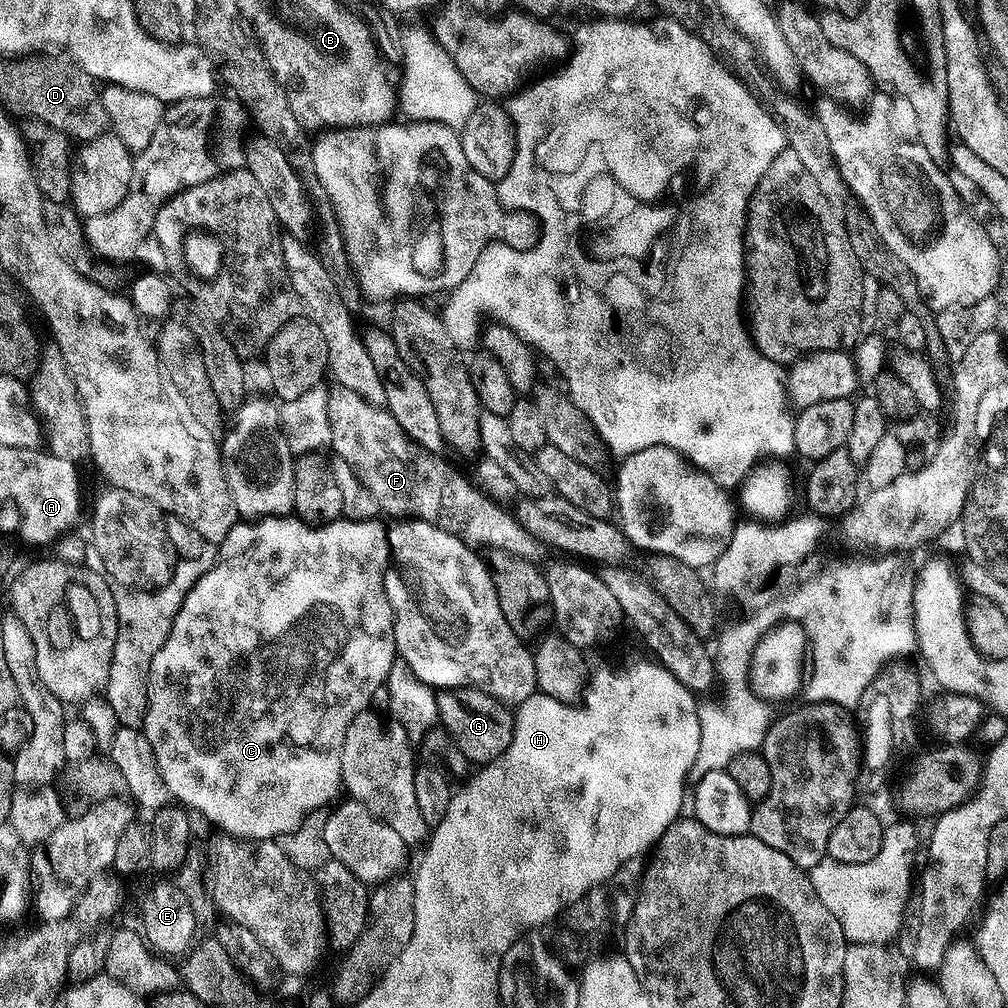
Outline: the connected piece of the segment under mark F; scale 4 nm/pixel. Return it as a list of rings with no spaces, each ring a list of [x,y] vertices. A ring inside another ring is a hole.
[[[336,386],[329,394],[329,418],[333,434],[331,451],[351,466],[356,477],[374,494],[374,498],[378,498],[381,509],[385,513],[389,512],[392,518],[425,520],[454,534],[462,543],[469,546],[481,544],[481,549],[484,550],[489,548],[510,550],[527,560],[537,559],[536,555],[542,551],[542,545],[517,523],[515,515],[502,509],[505,507],[481,491],[471,479],[468,481],[462,473],[455,472],[443,460],[445,458],[443,455],[418,446],[418,442],[410,439],[402,430],[402,426],[394,422],[387,408],[366,402],[366,398],[354,394],[354,390]]]

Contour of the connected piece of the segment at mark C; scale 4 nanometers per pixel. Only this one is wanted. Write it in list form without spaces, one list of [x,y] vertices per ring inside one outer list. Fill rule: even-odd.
[[[270,516],[267,518],[257,519],[255,522],[237,522],[230,530],[230,534],[226,534],[226,538],[218,545],[220,557],[216,560],[216,565],[205,567],[204,573],[200,575],[198,580],[194,582],[192,589],[182,602],[182,606],[178,610],[178,614],[174,618],[174,622],[170,626],[170,634],[166,638],[166,642],[162,642],[162,646],[158,650],[158,654],[154,654],[154,662],[150,662],[150,678],[148,679],[148,708],[144,712],[144,723],[142,731],[146,739],[150,742],[150,746],[154,752],[156,766],[162,776],[162,782],[166,782],[168,787],[168,795],[173,801],[179,802],[185,809],[194,810],[204,815],[209,825],[216,824],[221,833],[236,836],[240,840],[276,840],[282,835],[290,834],[298,830],[302,826],[304,819],[312,811],[318,811],[325,807],[327,800],[335,801],[337,799],[336,791],[339,793],[342,788],[340,779],[340,767],[342,766],[342,742],[346,739],[346,726],[350,726],[350,722],[354,722],[354,718],[359,712],[369,711],[372,699],[376,696],[376,691],[383,689],[388,683],[388,675],[390,674],[390,666],[396,659],[396,643],[394,642],[394,622],[392,621],[392,611],[390,610],[390,602],[386,598],[386,590],[384,589],[384,572],[390,563],[390,553],[388,550],[388,530],[387,527],[379,519],[375,520],[350,520],[341,518],[332,521],[331,524],[321,524],[313,526],[305,524],[299,518],[289,518],[288,516]]]

